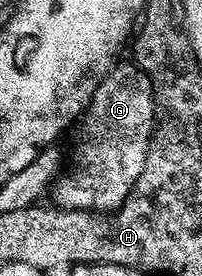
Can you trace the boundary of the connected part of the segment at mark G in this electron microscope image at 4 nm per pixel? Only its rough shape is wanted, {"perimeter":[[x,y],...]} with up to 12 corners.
{"perimeter":[[118,62],[76,124],[52,202],[112,213],[143,173],[153,86]]}

